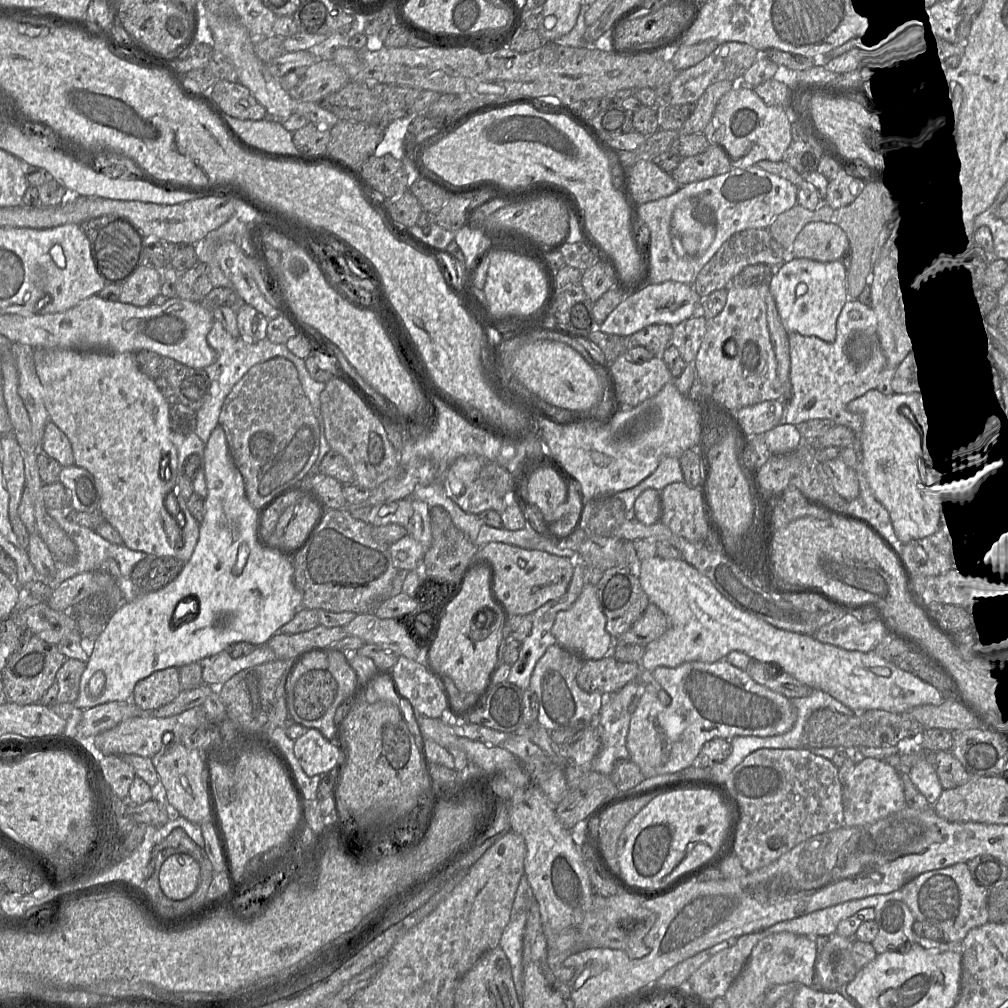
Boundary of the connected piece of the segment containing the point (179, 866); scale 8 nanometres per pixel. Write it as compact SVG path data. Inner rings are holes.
M187 853L167 857L159 871L159 883L164 894L172 900L191 896L200 884L199 863Z

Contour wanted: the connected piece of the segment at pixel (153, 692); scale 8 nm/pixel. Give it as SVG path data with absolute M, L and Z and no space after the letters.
M169 667L139 680L134 687L131 700L141 710L150 711L170 703L181 691L180 670Z

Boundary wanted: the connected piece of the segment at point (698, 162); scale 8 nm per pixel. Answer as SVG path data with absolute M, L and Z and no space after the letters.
M711 145L701 154L682 158L671 176L683 186L725 174L731 168L732 165L725 150L719 145Z

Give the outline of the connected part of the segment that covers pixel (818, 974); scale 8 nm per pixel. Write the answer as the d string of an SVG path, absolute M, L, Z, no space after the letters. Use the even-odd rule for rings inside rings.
M836 934L829 937L817 956L813 987L837 991L845 988L855 978L859 969L852 954L852 939Z

